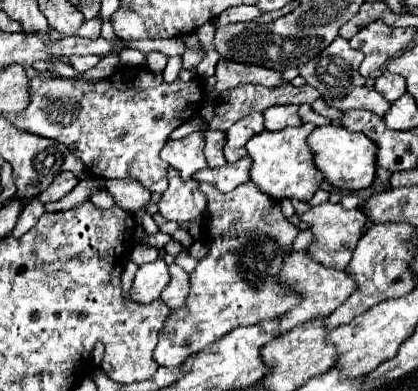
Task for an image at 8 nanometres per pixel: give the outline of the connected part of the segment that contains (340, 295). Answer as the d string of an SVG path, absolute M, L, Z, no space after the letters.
M293 252L291 256L285 258L285 264L281 268L281 282L287 284L291 290L299 292L303 296L303 302L295 308L291 308L283 318L281 318L281 326L277 330L277 334L289 332L293 326L307 322L309 318L317 318L317 316L329 316L337 306L341 306L357 288L357 284L353 282L353 278L349 278L347 272L343 270L335 270L333 266L325 266L319 264L317 260L313 260L307 252Z

